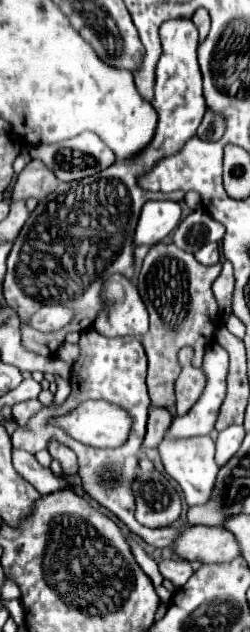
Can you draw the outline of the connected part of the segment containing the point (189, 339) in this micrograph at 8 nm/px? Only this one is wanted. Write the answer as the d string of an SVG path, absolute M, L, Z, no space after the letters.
M158 243L150 247L136 287L150 315L148 333L140 335L140 341L148 355L148 391L152 405L174 407L174 381L180 373L176 353L180 347L194 347L192 363L196 367L202 365L204 349L214 339L214 331L220 325L218 303L212 293L212 281L218 277L220 269L220 263L204 267L194 255L178 249L174 243Z

